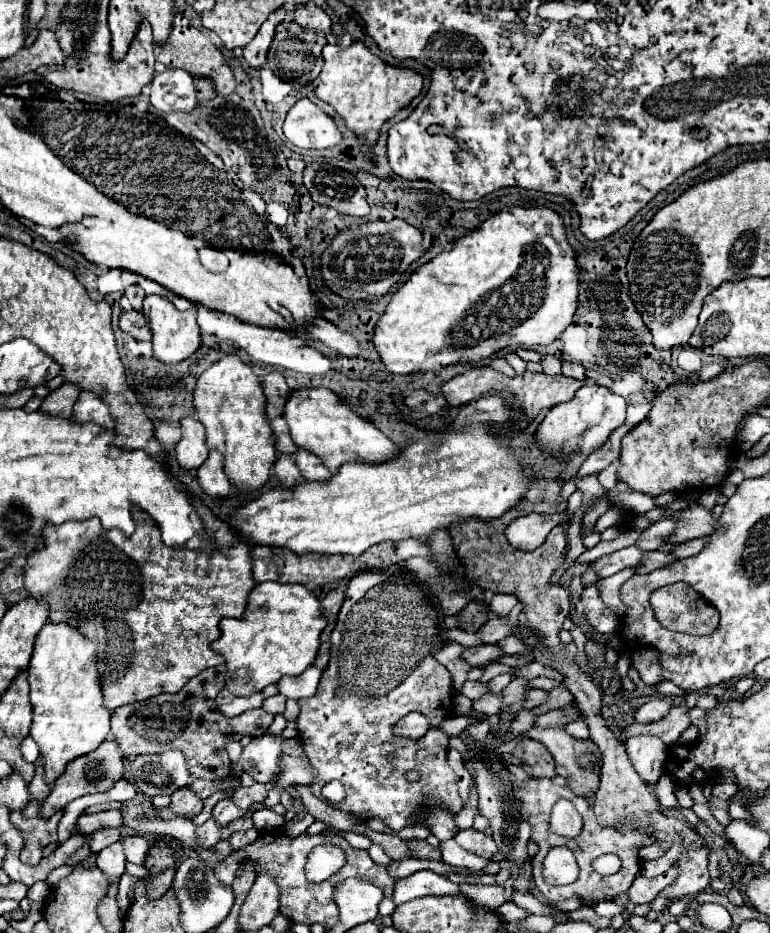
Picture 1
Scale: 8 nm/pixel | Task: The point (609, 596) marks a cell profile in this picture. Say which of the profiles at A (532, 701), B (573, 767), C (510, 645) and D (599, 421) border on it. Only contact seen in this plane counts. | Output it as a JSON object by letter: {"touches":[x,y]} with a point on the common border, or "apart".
{"A":"apart","B":"apart","C":"apart","D":"apart"}

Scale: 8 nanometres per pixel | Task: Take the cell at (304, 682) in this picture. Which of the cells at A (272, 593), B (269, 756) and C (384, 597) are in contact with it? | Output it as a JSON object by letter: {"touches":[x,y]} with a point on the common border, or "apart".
{"A":{"touches":[294,675]},"B":"apart","C":{"touches":[316,688]}}

